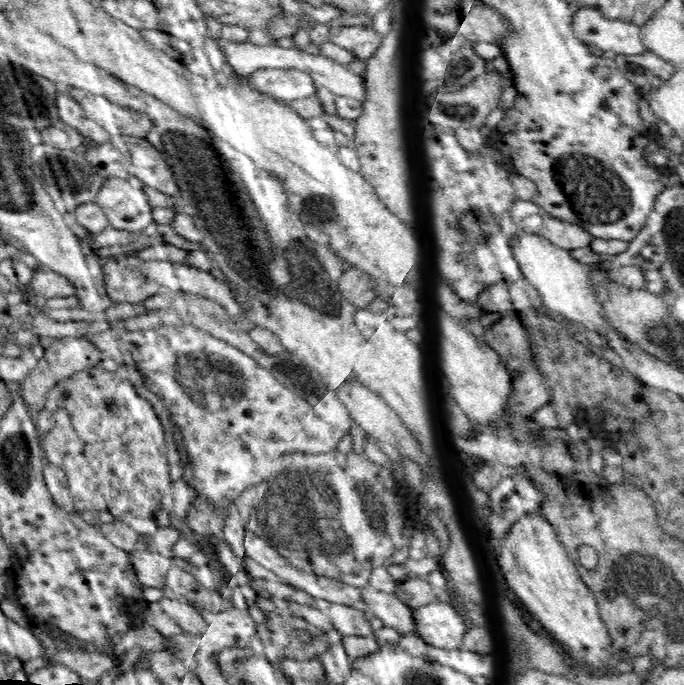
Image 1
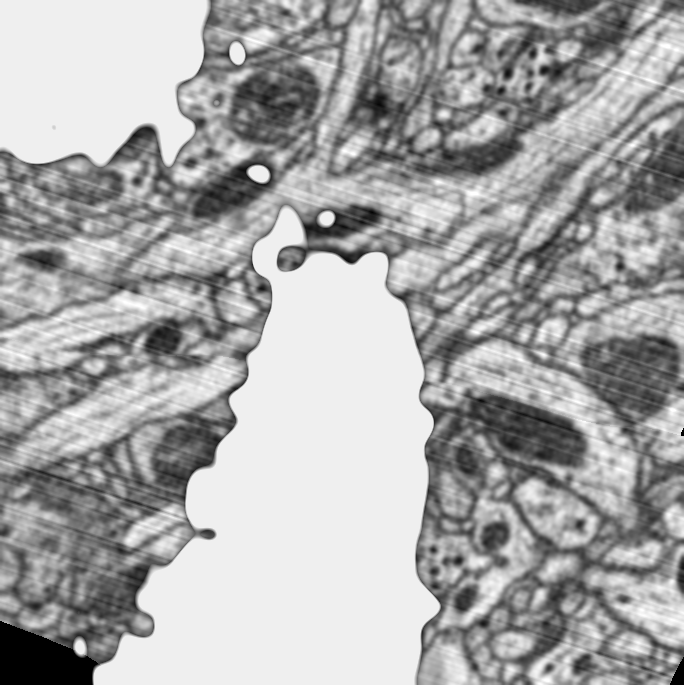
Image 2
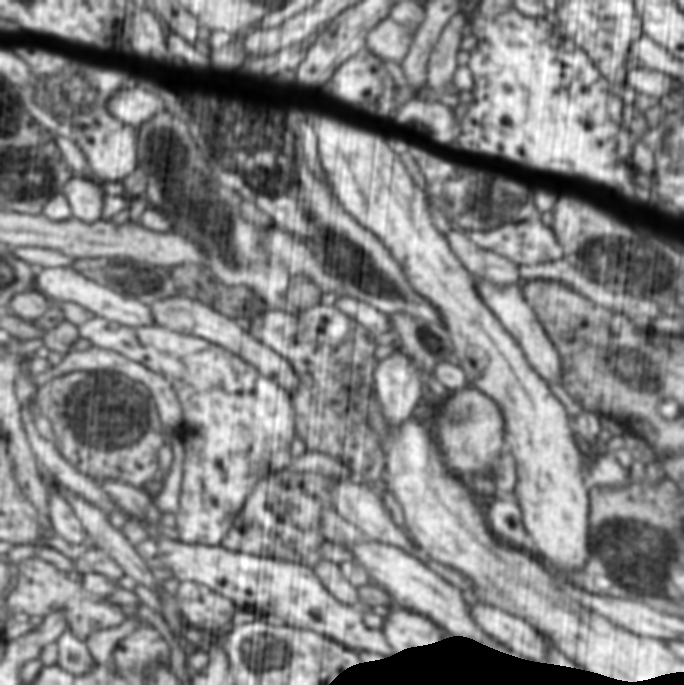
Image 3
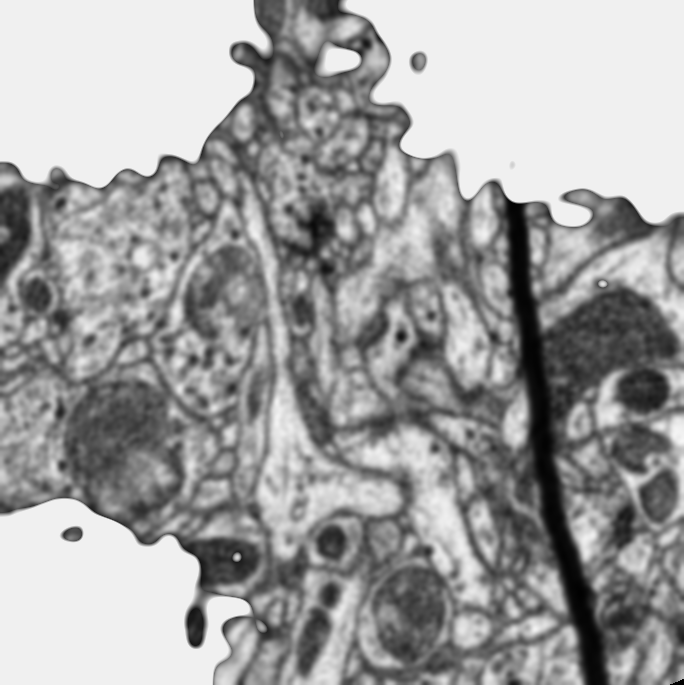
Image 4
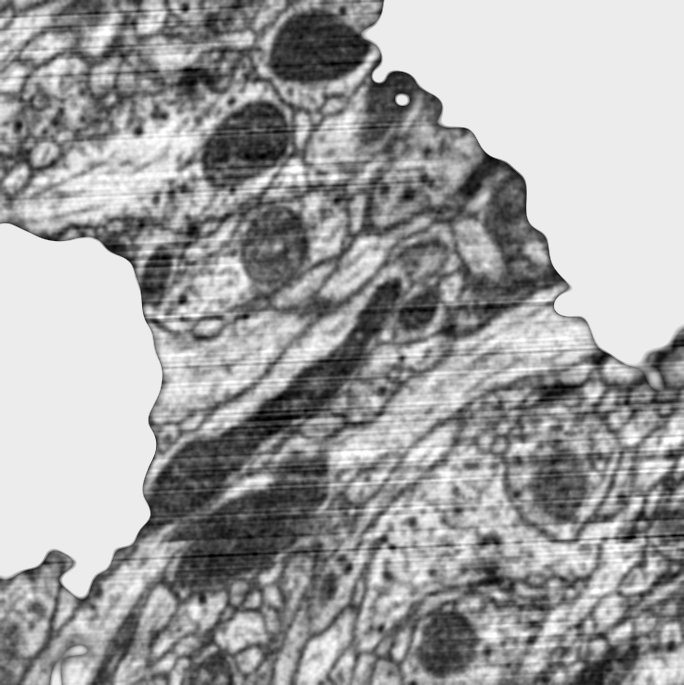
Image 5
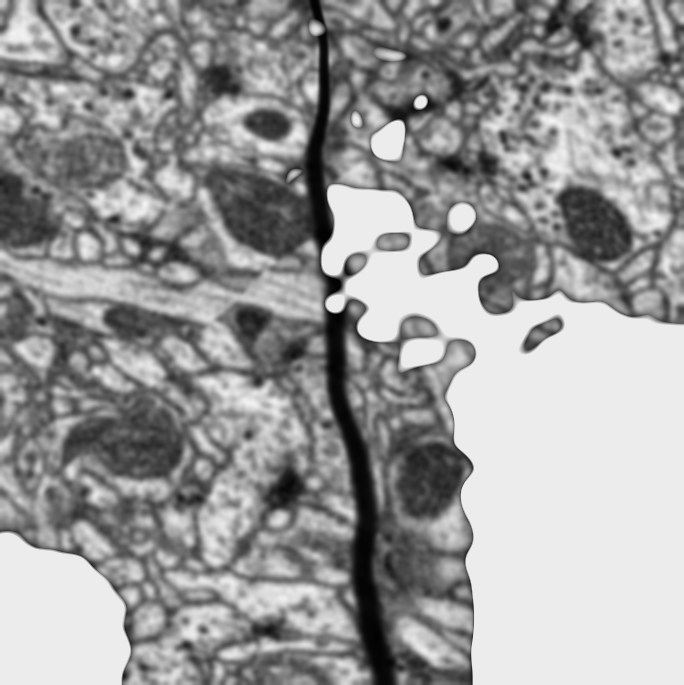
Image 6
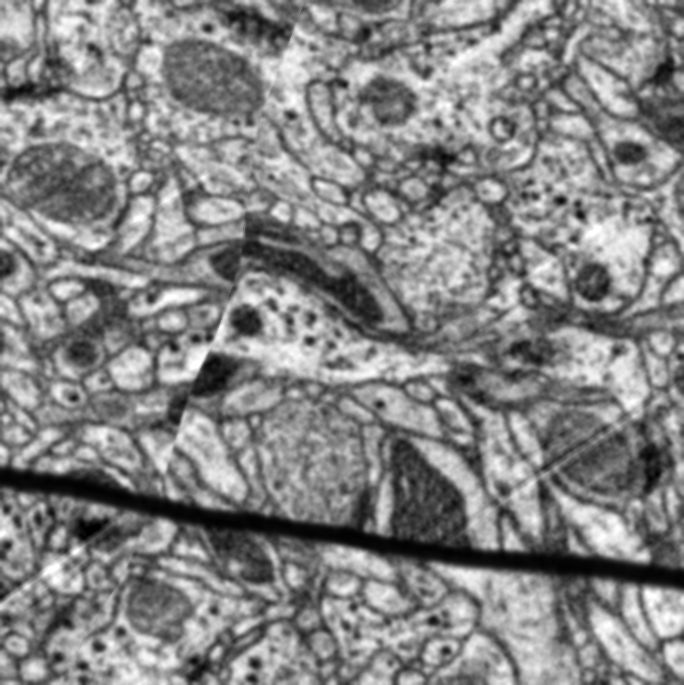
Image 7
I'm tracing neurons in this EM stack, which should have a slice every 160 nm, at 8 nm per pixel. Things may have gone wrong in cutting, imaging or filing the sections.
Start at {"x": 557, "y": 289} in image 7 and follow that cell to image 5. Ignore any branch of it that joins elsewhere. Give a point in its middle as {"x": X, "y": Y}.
{"x": 349, "y": 138}

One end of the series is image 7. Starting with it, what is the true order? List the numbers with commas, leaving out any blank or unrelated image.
7, 6, 3, 5, 1, 2, 4

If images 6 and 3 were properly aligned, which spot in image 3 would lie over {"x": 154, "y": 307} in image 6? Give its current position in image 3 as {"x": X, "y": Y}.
{"x": 140, "y": 256}

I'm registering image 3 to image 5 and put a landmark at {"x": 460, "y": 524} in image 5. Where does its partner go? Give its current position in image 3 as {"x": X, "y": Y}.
{"x": 234, "y": 430}

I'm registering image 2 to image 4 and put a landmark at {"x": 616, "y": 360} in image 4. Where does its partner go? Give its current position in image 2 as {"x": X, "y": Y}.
{"x": 544, "y": 469}

